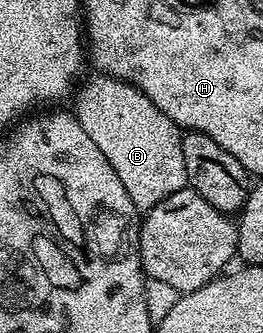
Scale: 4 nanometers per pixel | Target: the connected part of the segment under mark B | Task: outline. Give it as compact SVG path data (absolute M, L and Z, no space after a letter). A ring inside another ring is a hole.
M112 78L112 128L100 132L100 122L84 122L84 134L96 142L100 154L108 158L108 166L116 170L116 178L128 190L128 198L140 210L156 206L162 199L187 187L184 150L182 149L183 129L168 118L136 86Z

